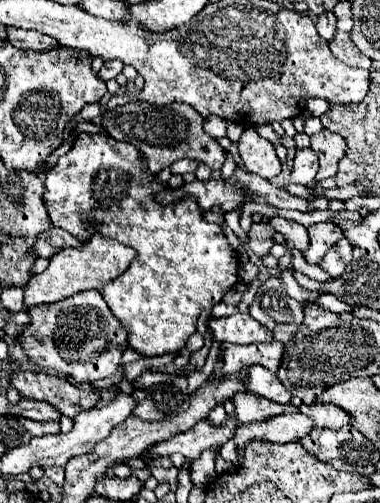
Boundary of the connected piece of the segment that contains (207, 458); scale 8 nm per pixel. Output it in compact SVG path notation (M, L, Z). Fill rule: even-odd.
M214 445L206 451L200 453L200 459L192 461L192 473L190 473L190 481L194 485L210 485L216 479L216 471L214 471L214 459L220 453L220 445Z

